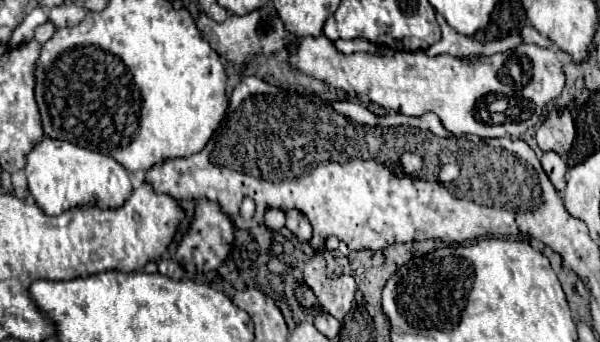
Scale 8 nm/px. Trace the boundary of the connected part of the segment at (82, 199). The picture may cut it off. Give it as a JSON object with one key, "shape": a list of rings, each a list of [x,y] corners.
{"shape":[[[45,138],[41,144],[37,144],[37,148],[33,148],[33,152],[29,152],[25,174],[37,206],[47,216],[59,216],[75,206],[121,208],[133,190],[129,174],[113,158],[49,138]]]}

